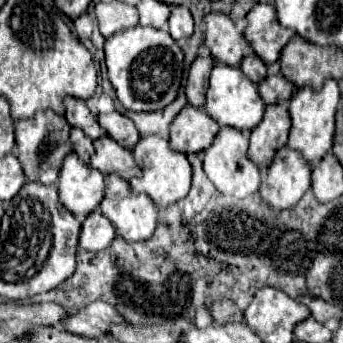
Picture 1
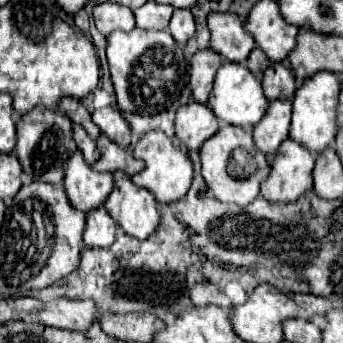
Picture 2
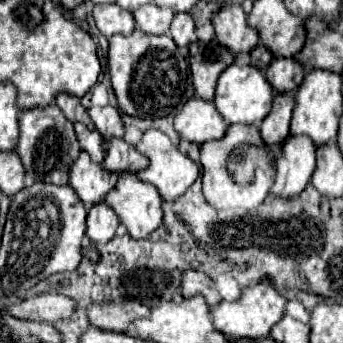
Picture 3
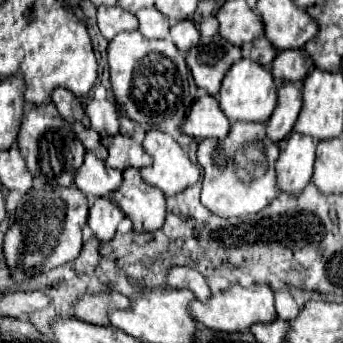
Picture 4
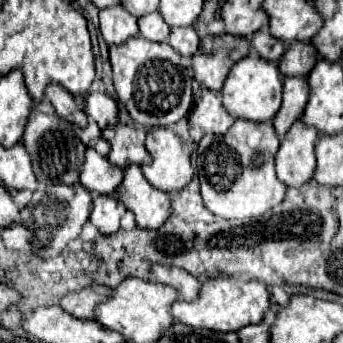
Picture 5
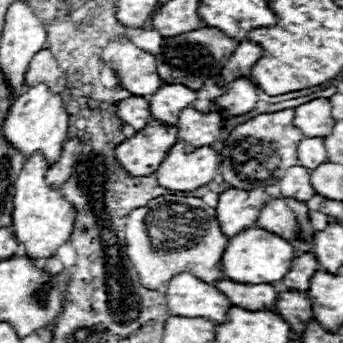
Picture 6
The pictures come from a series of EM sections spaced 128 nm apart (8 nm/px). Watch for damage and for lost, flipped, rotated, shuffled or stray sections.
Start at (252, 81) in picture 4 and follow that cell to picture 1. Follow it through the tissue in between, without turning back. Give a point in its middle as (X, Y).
(232, 101)

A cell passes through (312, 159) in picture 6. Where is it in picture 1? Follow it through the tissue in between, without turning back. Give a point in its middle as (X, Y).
(153, 13)

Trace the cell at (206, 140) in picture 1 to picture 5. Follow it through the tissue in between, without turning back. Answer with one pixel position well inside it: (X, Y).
(208, 114)

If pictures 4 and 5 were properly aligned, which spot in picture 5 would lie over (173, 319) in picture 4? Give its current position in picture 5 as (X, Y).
(173, 319)

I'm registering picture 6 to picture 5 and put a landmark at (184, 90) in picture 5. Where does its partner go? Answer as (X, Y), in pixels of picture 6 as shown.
(253, 183)

